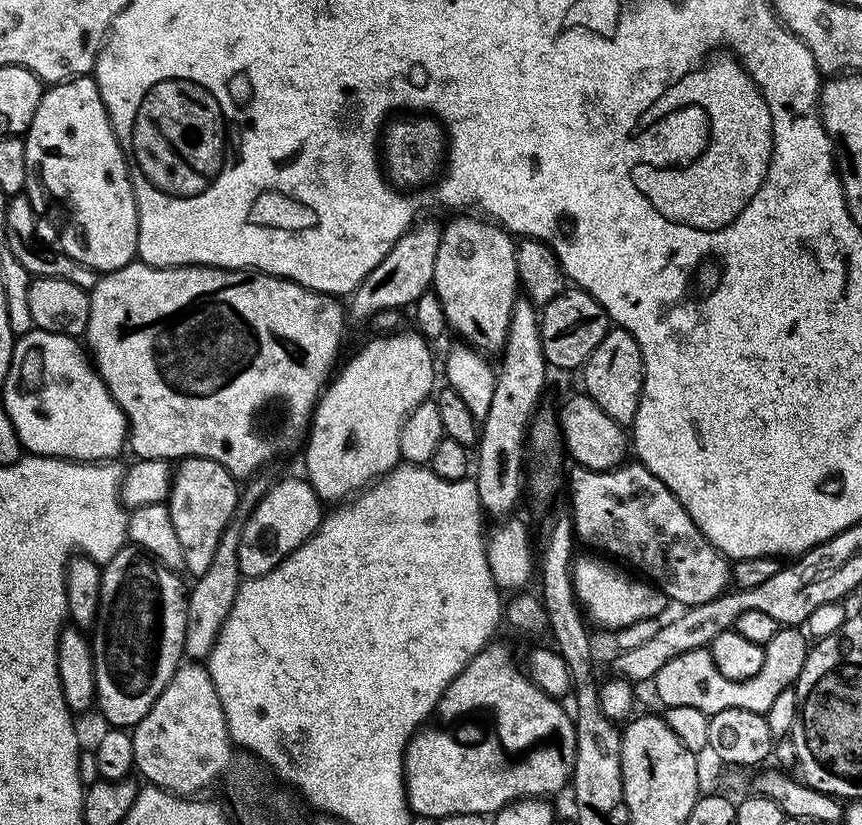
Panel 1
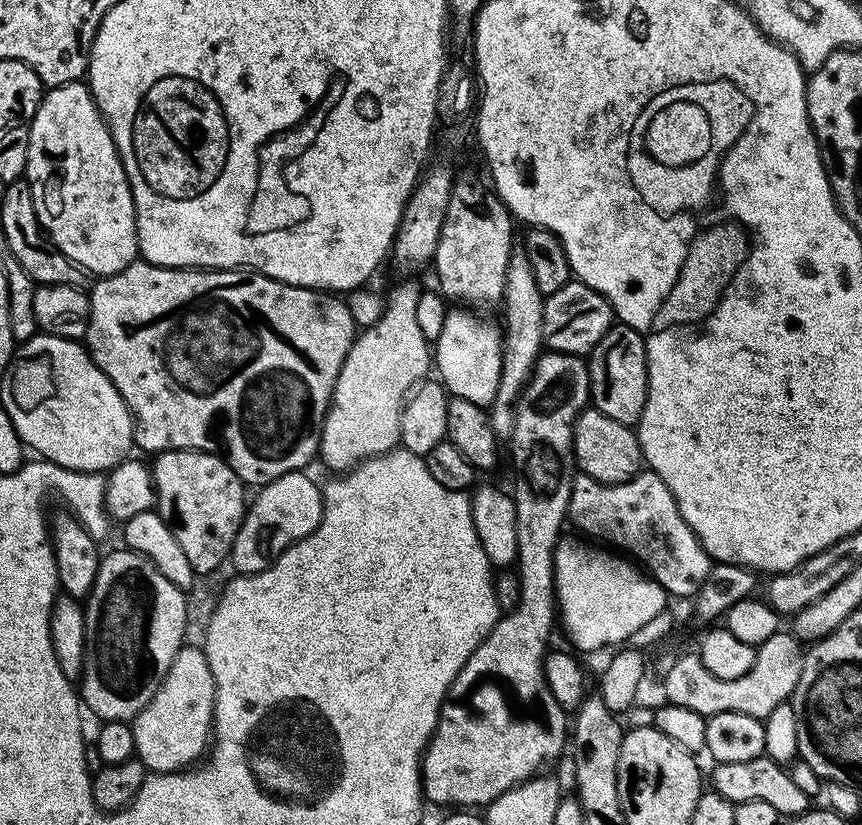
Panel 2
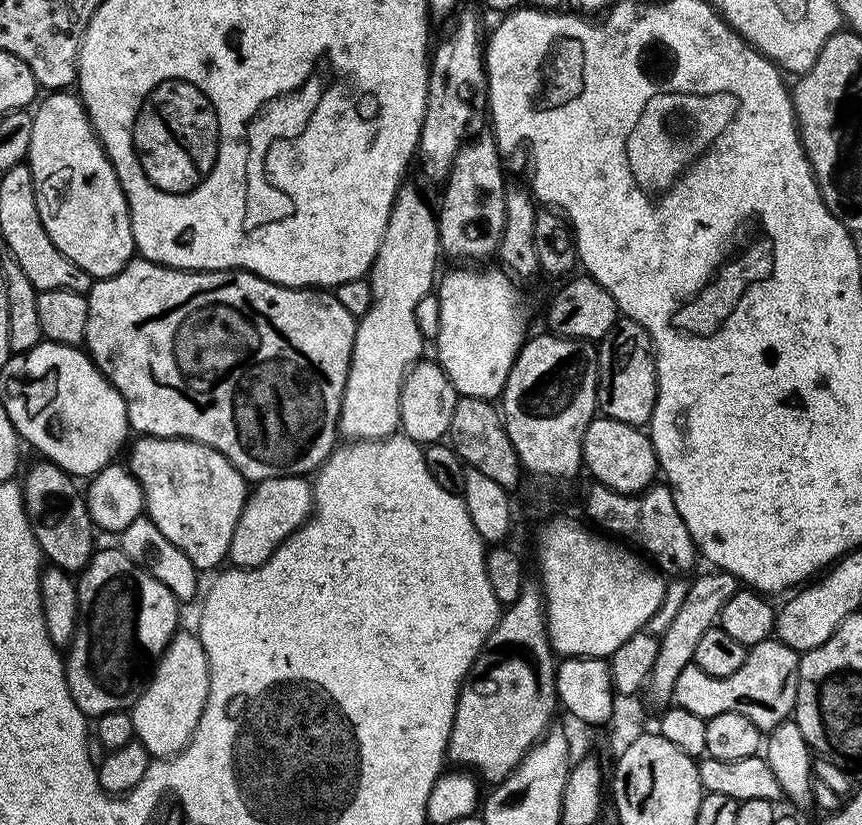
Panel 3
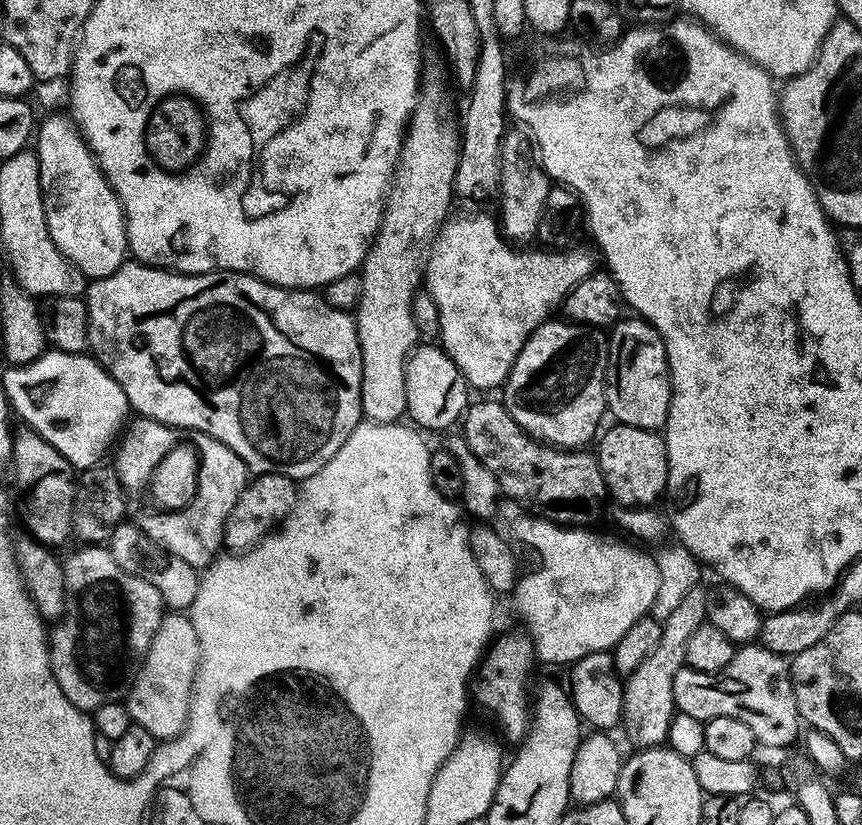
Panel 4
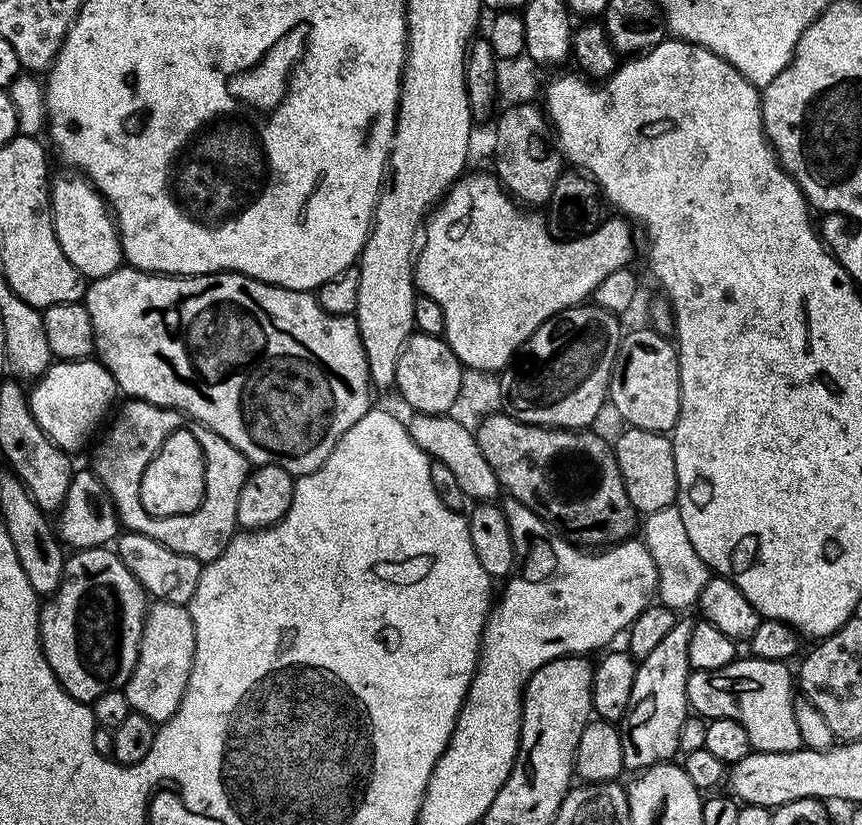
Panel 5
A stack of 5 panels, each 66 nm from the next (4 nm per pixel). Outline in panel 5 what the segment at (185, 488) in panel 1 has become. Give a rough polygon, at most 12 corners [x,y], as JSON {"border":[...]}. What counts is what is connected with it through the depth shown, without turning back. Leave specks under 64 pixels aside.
{"border":[[128,398],[90,464],[121,525],[207,562],[238,528],[248,459],[203,424],[205,493],[151,513],[142,474],[181,427],[174,408]]}

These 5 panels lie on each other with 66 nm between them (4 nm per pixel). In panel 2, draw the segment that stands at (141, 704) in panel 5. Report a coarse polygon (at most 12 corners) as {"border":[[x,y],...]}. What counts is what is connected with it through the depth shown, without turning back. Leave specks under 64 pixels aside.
{"border":[[180,648],[131,721],[152,774],[195,765],[210,744],[214,674]]}

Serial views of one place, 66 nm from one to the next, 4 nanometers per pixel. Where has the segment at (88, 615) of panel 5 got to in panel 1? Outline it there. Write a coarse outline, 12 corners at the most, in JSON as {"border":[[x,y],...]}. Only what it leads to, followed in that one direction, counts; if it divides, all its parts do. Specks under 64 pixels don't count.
{"border":[[132,546],[102,568],[98,712],[131,730],[184,655],[188,598]]}

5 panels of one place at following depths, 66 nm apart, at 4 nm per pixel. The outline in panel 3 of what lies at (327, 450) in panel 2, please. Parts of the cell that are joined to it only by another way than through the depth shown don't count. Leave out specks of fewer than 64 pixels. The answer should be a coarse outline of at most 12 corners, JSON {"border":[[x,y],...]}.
{"border":[[401,186],[370,269],[341,437],[400,427],[438,280],[434,208]]}

